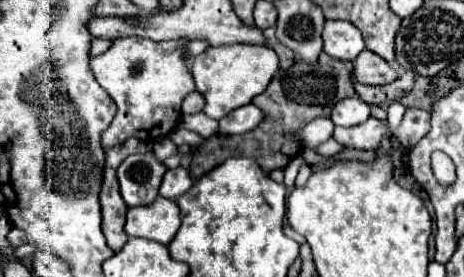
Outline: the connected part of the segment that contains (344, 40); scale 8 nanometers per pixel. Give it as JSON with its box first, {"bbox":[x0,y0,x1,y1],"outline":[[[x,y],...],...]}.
{"bbox":[322,20,364,62],"outline":[[[326,20],[322,38],[324,38],[324,52],[328,52],[336,60],[352,62],[364,50],[360,30],[356,30],[350,22],[344,20]]]}

